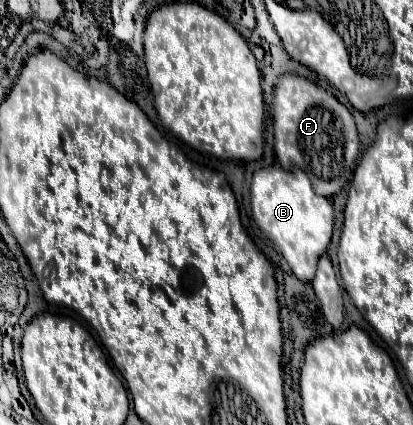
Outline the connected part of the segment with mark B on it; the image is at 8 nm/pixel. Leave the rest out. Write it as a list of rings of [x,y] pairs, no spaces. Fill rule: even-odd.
[[[278,163],[254,171],[252,185],[250,185],[250,207],[252,207],[252,219],[256,225],[266,233],[272,243],[278,247],[290,269],[300,281],[312,281],[312,275],[316,271],[316,259],[326,253],[328,243],[332,239],[332,229],[334,229],[334,209],[332,203],[326,197],[320,197],[312,191],[312,183],[304,171],[298,167],[292,167],[290,171],[282,169]]]

